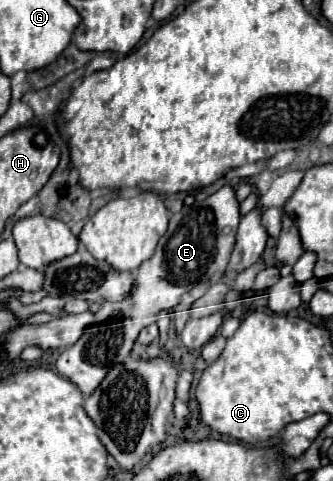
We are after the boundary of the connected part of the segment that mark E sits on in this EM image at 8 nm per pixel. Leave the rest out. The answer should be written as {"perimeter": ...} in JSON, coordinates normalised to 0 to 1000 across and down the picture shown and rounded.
{"perimeter":[[[670,387],[610,420],[550,428],[544,441],[520,445],[495,491],[471,503],[465,528],[411,557],[387,615],[363,628],[303,632],[303,640],[285,649],[291,665],[261,678],[249,699],[177,740],[165,757],[177,778],[231,798],[255,823],[273,823],[297,794],[309,794],[321,782],[321,769],[393,736],[417,690],[435,678],[471,669],[483,644],[532,636],[556,607],[568,607],[598,586],[622,586],[646,565],[676,565],[694,520],[706,511],[718,457],[718,420],[694,387]]]}

